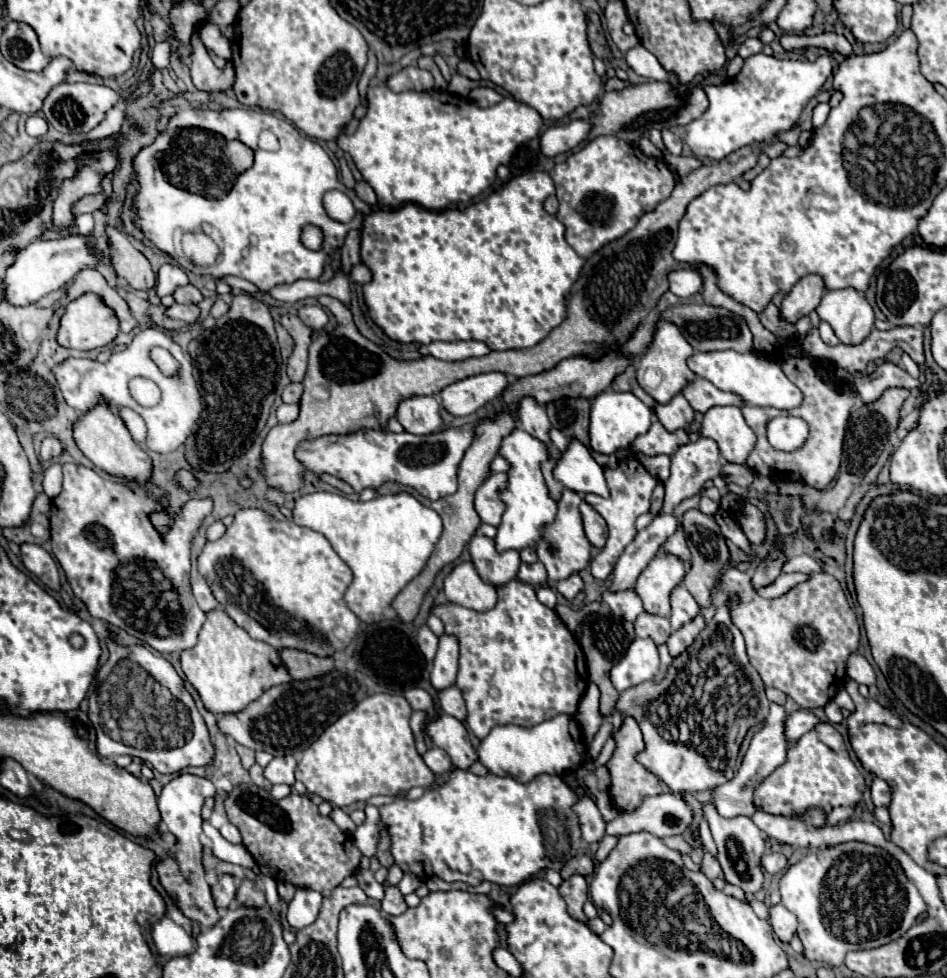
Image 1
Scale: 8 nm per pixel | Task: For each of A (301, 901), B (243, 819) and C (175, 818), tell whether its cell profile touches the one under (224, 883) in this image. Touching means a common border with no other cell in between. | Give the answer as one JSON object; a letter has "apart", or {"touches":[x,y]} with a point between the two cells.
{"A":"apart","B":"apart","C":{"touches":[213,901]}}

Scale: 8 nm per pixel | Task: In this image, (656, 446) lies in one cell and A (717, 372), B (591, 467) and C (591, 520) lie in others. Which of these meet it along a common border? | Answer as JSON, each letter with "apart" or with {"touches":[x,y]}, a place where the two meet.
{"A":"apart","B":"apart","C":"apart"}

